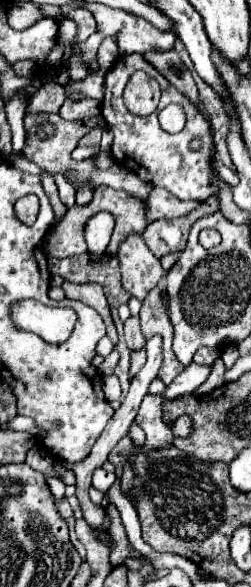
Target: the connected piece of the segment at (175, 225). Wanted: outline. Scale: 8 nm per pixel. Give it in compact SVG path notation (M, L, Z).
M208 197L206 203L198 209L194 209L192 213L178 217L178 219L168 219L168 221L152 221L146 231L144 231L144 241L150 249L184 249L186 247L186 239L190 233L190 227L206 217L218 211L218 199L216 197Z

